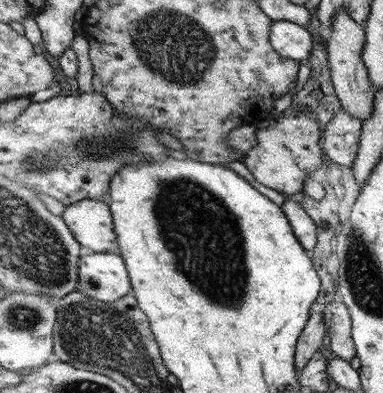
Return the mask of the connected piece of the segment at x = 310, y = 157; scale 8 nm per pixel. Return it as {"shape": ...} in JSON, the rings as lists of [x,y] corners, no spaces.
{"shape":[[[312,112],[288,113],[275,119],[268,128],[256,128],[258,142],[248,154],[242,157],[246,168],[260,184],[273,188],[286,197],[298,198],[303,194],[304,180],[322,166],[320,148],[320,124]]]}

